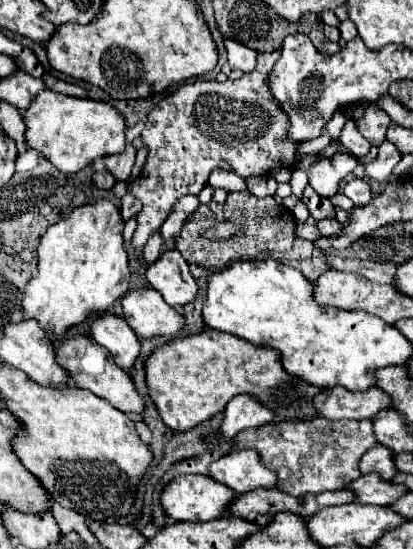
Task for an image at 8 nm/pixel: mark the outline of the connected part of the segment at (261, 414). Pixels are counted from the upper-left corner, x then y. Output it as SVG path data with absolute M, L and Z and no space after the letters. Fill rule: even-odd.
M238 394L234 396L226 410L224 410L224 420L220 426L220 432L226 442L232 442L234 436L246 428L258 428L268 422L272 422L274 412L270 412L266 406L256 400L252 394Z

